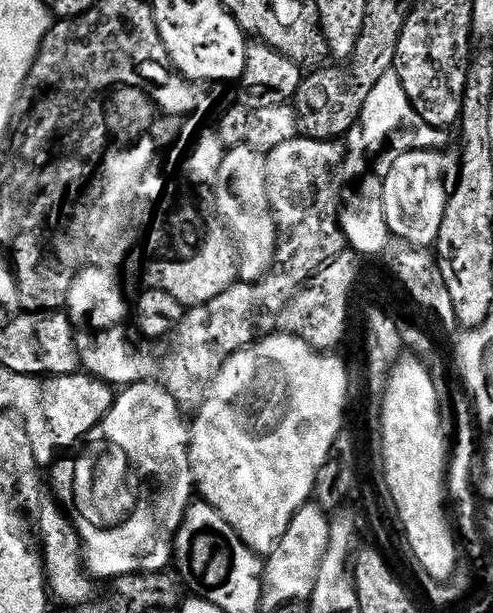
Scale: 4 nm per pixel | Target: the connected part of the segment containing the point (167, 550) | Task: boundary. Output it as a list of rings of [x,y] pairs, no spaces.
[[[160,381],[132,382],[131,385],[124,387],[116,395],[112,406],[109,407],[109,411],[97,421],[96,426],[92,426],[88,430],[84,438],[77,443],[75,449],[66,453],[60,460],[52,463],[53,490],[58,494],[54,495],[59,499],[61,505],[65,507],[69,517],[73,519],[77,535],[81,538],[83,565],[94,579],[100,580],[100,578],[105,578],[104,580],[112,580],[118,578],[121,574],[161,572],[166,569],[165,565],[167,567],[170,565],[171,555],[175,549],[175,535],[182,529],[183,519],[190,509],[190,507],[188,508],[189,497],[192,496],[193,490],[195,491],[193,468],[188,458],[191,426],[187,418],[185,422],[185,418],[181,413],[183,413],[183,410],[177,399],[171,396],[171,392],[165,389]]]

